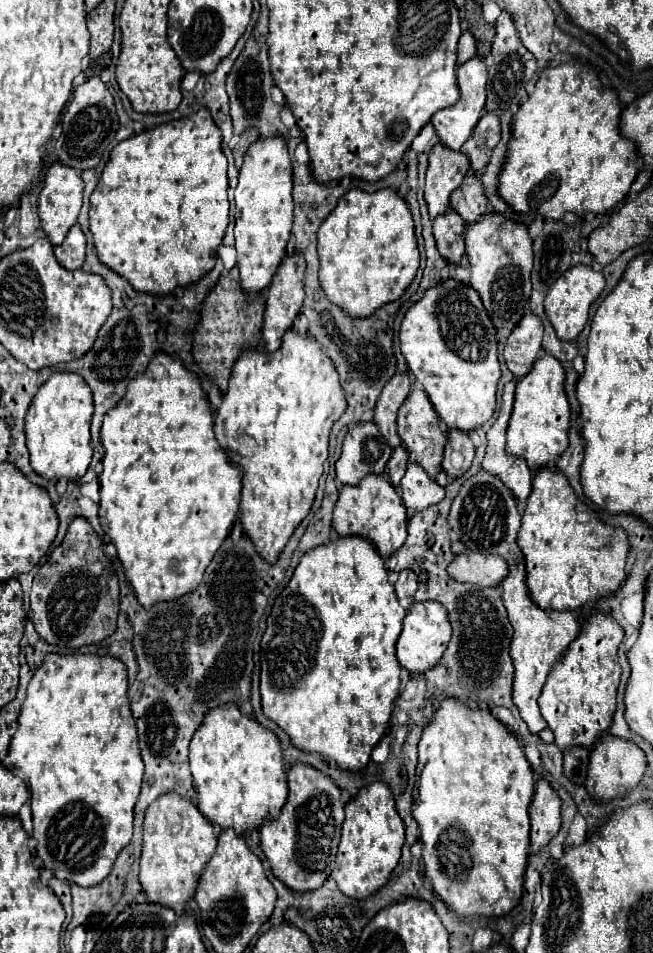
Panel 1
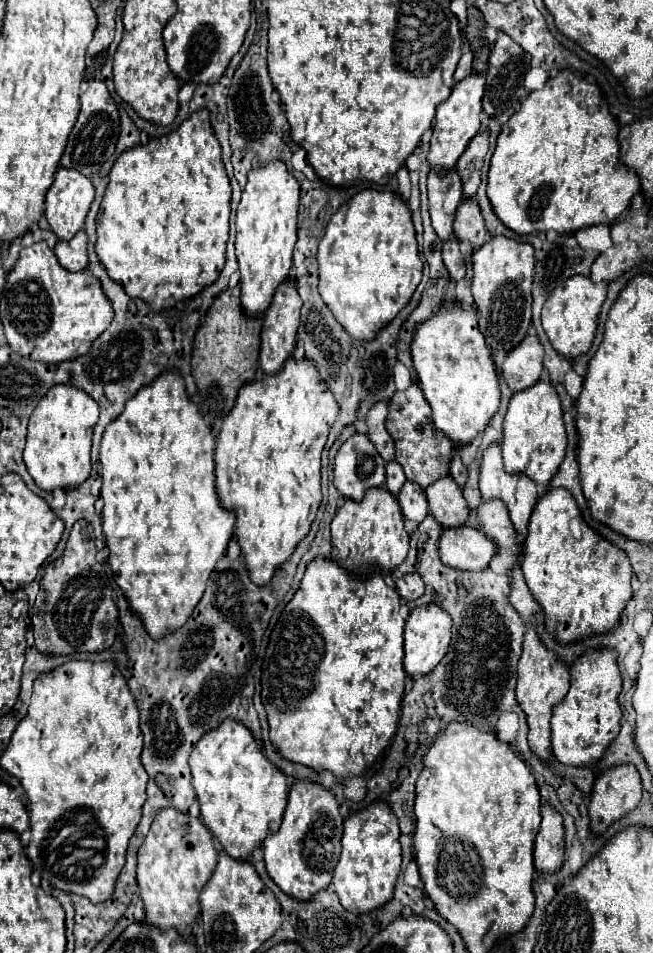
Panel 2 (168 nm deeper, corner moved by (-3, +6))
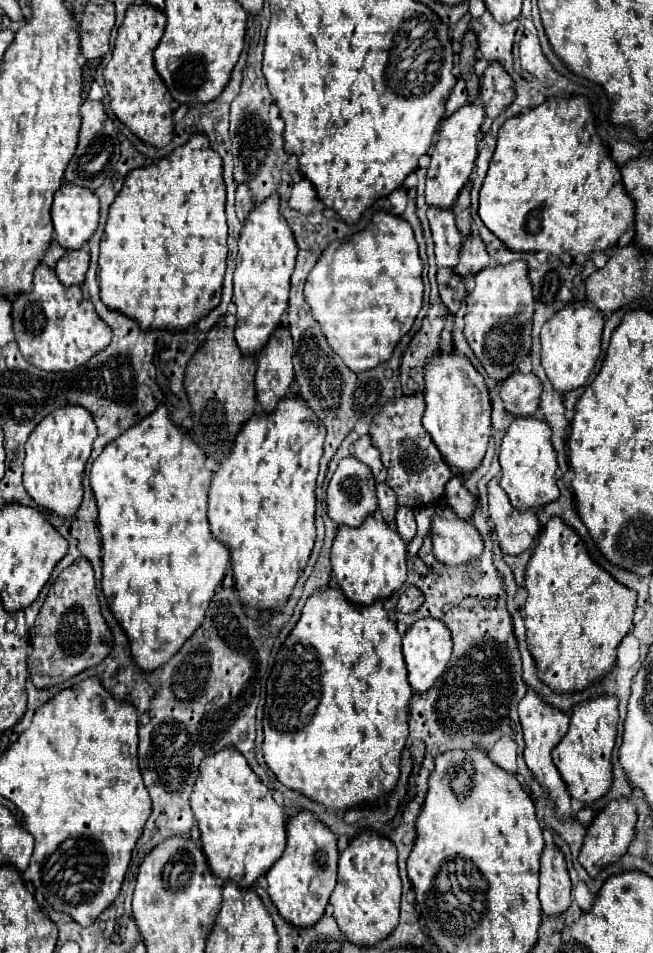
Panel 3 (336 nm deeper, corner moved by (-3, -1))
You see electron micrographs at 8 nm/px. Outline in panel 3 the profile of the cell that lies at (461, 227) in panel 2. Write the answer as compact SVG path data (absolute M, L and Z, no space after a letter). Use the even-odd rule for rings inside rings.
M471 235L465 243L463 243L463 249L461 249L461 255L459 255L459 265L453 269L459 277L469 277L469 275L475 275L479 273L481 269L489 267L491 265L491 257L483 245L483 241L479 239L479 235Z

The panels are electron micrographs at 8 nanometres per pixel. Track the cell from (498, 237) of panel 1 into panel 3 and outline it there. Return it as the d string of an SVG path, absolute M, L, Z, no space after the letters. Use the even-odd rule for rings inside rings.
M513 261L479 271L475 275L475 289L465 303L465 339L487 375L501 383L517 371L519 361L531 351L533 293L527 279L527 265L523 261Z

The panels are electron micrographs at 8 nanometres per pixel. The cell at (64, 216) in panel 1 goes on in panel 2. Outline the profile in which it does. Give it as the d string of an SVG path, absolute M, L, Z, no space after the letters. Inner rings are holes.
M63 166L55 172L55 182L51 184L47 198L45 198L45 216L47 216L51 230L55 232L55 236L59 240L71 240L75 236L75 232L83 228L83 222L85 222L85 216L93 202L93 196L95 196L95 188L87 176L83 176L75 170L63 168Z

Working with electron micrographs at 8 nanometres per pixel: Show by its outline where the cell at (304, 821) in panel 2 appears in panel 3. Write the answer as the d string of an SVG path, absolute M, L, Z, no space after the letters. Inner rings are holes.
M299 811L287 823L287 847L265 875L269 897L283 919L297 927L311 927L325 915L329 895L337 883L337 859L337 837L313 813Z

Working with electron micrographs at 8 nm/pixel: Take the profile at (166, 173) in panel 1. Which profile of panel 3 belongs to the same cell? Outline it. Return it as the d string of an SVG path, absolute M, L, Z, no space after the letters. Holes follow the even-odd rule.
M203 133L193 135L185 145L177 147L171 155L165 159L135 169L127 175L125 185L121 193L115 197L111 209L109 209L109 219L105 225L105 235L101 241L101 255L99 255L99 289L101 289L101 301L109 307L115 309L129 319L135 319L139 327L143 329L165 329L165 331L185 331L189 325L195 325L201 321L209 311L213 311L219 305L221 297L221 287L223 287L223 275L227 267L227 221L225 221L225 183L223 183L223 173L221 173L221 157L209 147L209 141Z

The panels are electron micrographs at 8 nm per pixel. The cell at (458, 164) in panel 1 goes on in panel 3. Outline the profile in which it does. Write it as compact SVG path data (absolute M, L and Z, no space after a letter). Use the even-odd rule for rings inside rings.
M431 207L427 211L427 219L429 219L431 231L433 231L437 269L443 269L443 267L455 269L459 263L459 251L461 251L463 239L459 235L459 229L455 227L453 213Z

